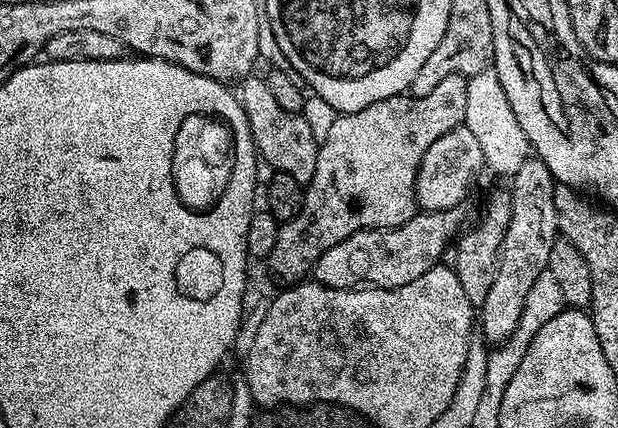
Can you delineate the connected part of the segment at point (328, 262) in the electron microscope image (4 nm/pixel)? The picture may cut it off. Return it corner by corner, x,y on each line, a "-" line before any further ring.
417,213
410,221
387,229
355,231
346,241
338,241
322,257
314,268
315,282
346,289
357,285
369,287
401,287
410,285
414,277
422,277
431,267
437,266
448,247
448,235
444,232
445,216
440,213

